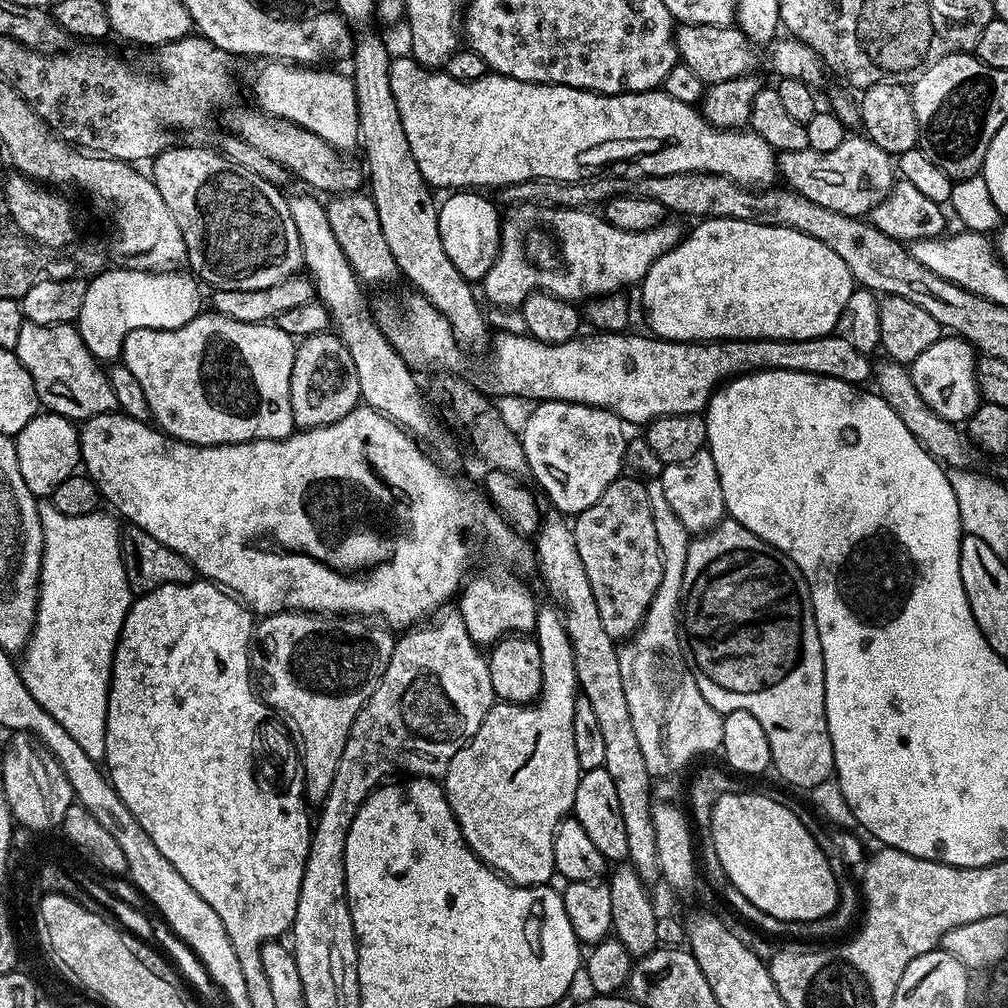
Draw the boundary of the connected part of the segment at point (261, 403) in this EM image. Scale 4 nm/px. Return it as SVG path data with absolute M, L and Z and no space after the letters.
M211 310L201 311L199 316L194 316L190 320L185 320L182 326L171 328L170 330L154 330L153 328L143 328L142 330L134 330L130 334L126 334L126 342L124 343L124 350L122 353L122 363L131 370L134 378L138 378L139 384L142 385L142 390L146 394L146 402L152 411L151 419L155 421L161 432L168 433L169 436L176 440L185 440L187 444L245 444L251 440L284 440L286 437L292 435L294 425L292 423L292 407L290 406L290 374L294 370L294 358L296 357L297 341L290 334L286 334L286 330L282 330L279 323L265 322L262 324L251 324L250 322L234 322L234 318L226 318L220 316L218 313Z

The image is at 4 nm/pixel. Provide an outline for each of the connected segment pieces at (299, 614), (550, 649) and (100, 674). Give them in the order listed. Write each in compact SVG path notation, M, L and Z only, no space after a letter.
M285 610L263 617L255 625L251 657L252 667L258 673L258 688L264 703L287 724L296 742L300 764L304 767L304 795L313 805L323 804L326 794L330 794L354 718L358 718L374 694L382 674L386 674L396 642L397 637L391 627L372 618L351 614Z
M541 607L536 614L534 639L542 650L540 695L531 704L493 703L474 738L450 758L450 766L442 777L448 805L472 853L505 880L521 886L547 885L555 872L554 834L556 827L573 811L575 790L582 773L578 750L574 750L574 706L578 695L574 654L563 615L552 608Z
M50 502L40 504L40 521L44 527L44 557L40 567L40 597L36 600L36 627L33 628L32 636L22 649L24 661L19 661L18 664L22 682L30 690L34 702L38 702L38 706L42 706L42 710L46 710L46 714L50 714L50 718L54 718L58 722L58 726L62 726L62 730L66 730L66 734L70 734L70 738L74 738L74 742L78 742L78 746L82 746L82 750L86 750L89 758L97 762L103 761L106 750L106 710L108 709L108 691L112 681L112 659L116 653L116 643L120 637L120 631L126 622L126 614L132 608L134 599L132 587L128 585L128 579L124 573L124 559L120 553L122 528L121 525L116 525L117 517L112 516L107 516L104 510L97 510L81 516L67 516L58 511Z

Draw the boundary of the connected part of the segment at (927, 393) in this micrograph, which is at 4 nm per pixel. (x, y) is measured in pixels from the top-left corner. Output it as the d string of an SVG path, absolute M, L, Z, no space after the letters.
M944 334L934 346L926 346L910 366L914 387L922 394L922 402L938 418L946 418L951 424L960 426L971 420L982 403L980 387L976 381L978 353L966 340L955 334Z

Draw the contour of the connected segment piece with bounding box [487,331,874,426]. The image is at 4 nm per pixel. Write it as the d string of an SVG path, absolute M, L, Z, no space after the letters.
M497 331L491 341L492 381L487 391L500 396L521 396L524 400L565 400L571 404L590 404L613 412L625 425L647 425L659 416L703 413L708 400L729 377L744 376L747 372L762 370L794 370L806 374L818 374L826 378L838 378L853 386L863 385L863 380L873 375L874 364L869 353L859 352L846 338L835 334L806 338L805 340L729 340L727 342L693 342L691 340L662 340L651 334L628 336L624 332L601 331L596 336L581 335L561 344L538 342L530 335Z

